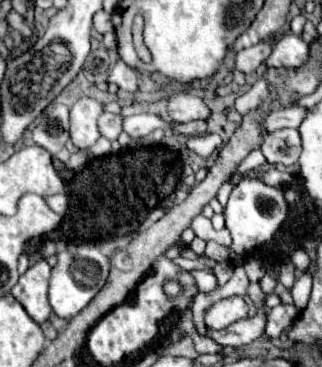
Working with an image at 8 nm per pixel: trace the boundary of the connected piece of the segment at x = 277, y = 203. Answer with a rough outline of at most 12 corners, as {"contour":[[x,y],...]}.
{"contour":[[235,184],[225,206],[231,258],[279,230],[287,216],[281,188]]}

